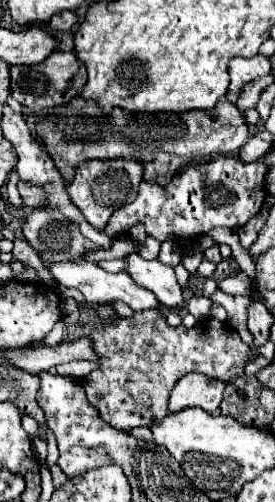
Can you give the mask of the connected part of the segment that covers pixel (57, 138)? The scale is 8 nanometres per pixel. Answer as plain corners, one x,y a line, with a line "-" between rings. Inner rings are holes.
226,97
216,103
212,111
184,111
184,113
130,113
126,109
112,109
110,115
46,115
38,123
38,137
46,153
52,157
56,169
66,181
72,181
76,165
92,159
120,159
130,157
142,161
144,181
166,185
182,165
198,157
214,153
235,155
251,137
242,111
228,103

